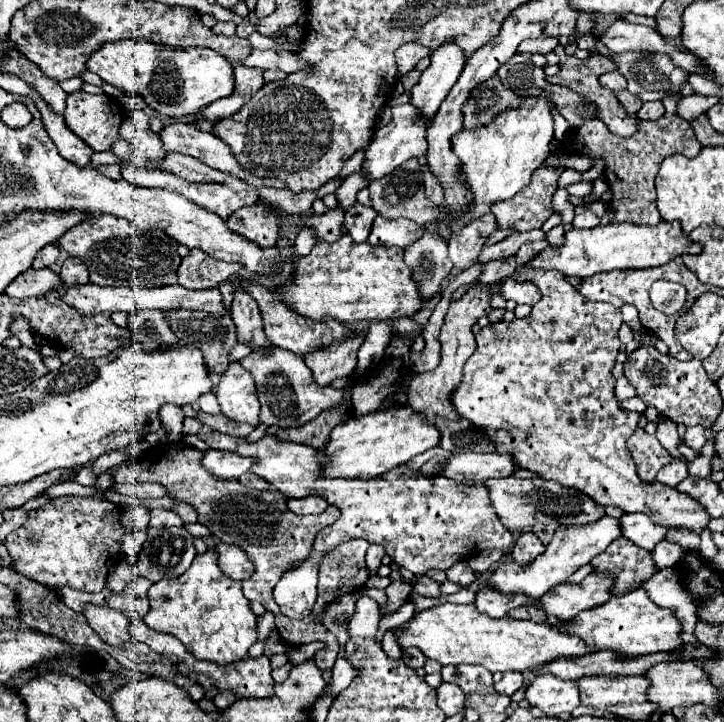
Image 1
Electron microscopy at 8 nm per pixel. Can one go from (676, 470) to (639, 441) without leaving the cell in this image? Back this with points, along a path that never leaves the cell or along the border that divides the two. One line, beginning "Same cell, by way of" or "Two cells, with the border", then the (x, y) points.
Two cells, with the border (656, 480), (657, 473), (663, 467), (665, 467), (665, 465), (668, 465), (669, 463), (671, 463), (671, 461), (675, 460)

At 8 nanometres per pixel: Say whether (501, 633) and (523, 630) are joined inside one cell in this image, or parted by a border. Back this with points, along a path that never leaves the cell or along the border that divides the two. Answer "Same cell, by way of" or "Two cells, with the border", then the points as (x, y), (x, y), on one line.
Same cell, by way of (512, 630)

